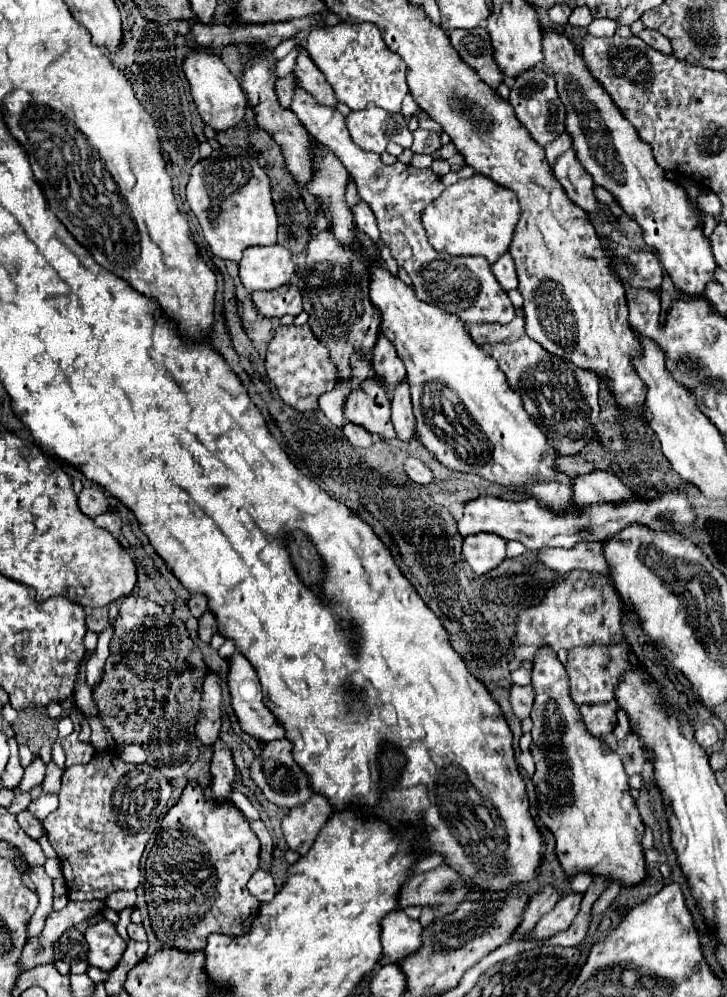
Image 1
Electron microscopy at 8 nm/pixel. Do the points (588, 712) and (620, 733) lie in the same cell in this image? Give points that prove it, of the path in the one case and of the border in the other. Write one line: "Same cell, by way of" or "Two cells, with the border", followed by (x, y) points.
Two cells, with the border (612, 735), (615, 726), (618, 724), (618, 709)

